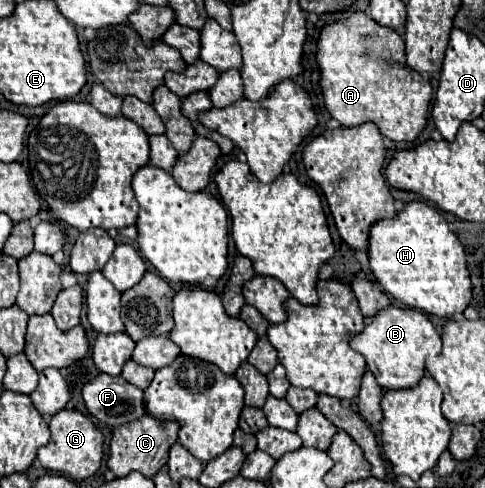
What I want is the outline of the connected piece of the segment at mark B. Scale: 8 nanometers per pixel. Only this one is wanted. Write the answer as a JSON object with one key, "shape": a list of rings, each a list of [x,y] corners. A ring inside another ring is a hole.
{"shape":[[[387,306],[379,310],[359,334],[355,334],[351,348],[365,356],[367,368],[375,374],[375,380],[383,390],[399,390],[419,382],[425,370],[425,358],[441,352],[441,336],[423,312]]]}

